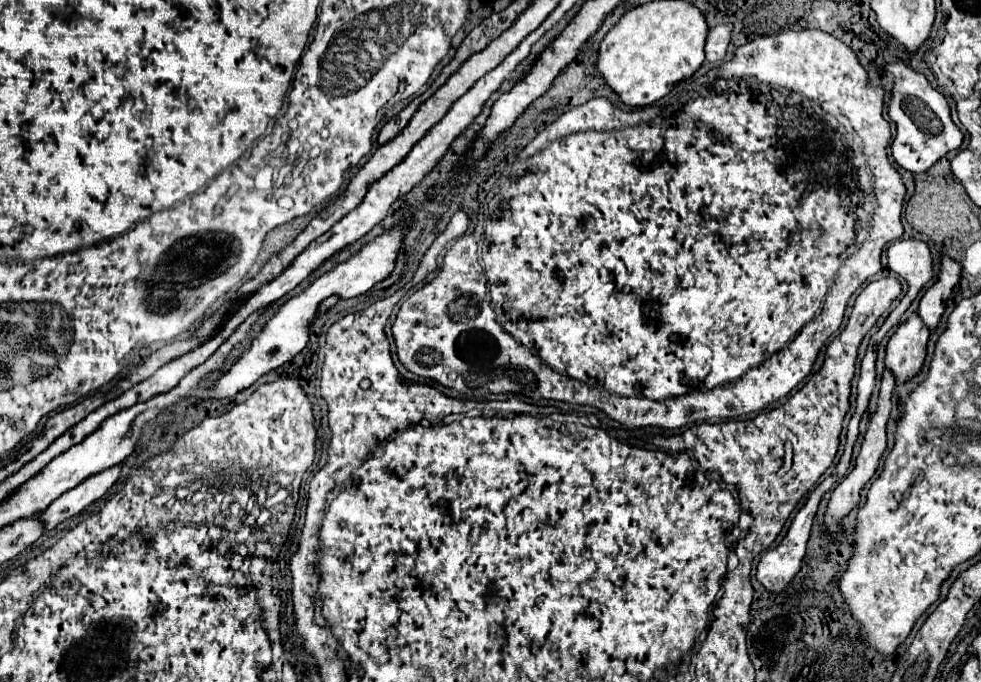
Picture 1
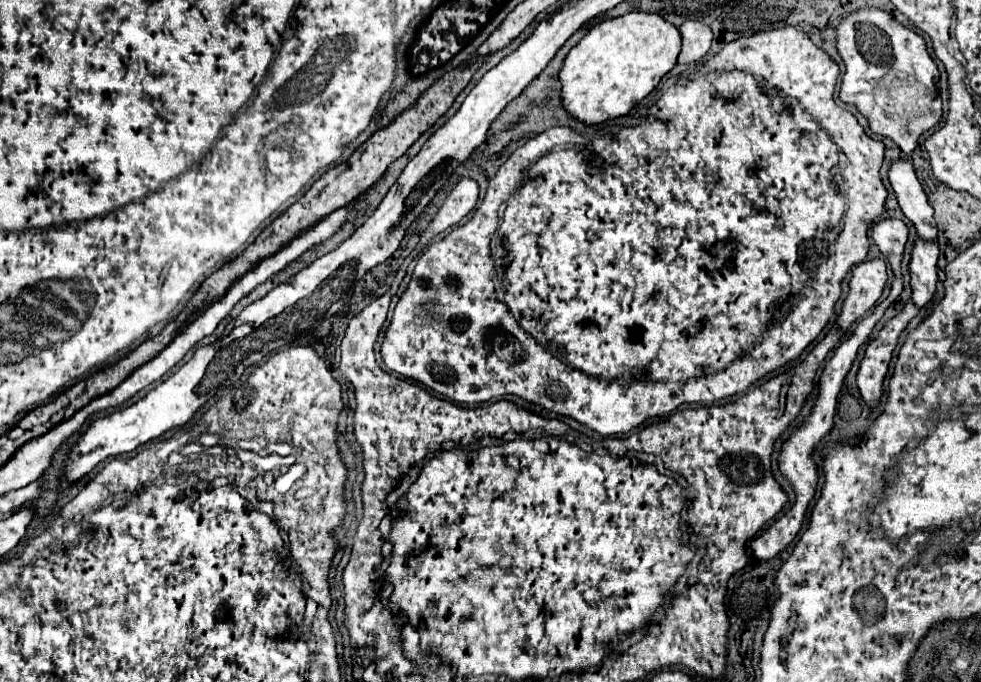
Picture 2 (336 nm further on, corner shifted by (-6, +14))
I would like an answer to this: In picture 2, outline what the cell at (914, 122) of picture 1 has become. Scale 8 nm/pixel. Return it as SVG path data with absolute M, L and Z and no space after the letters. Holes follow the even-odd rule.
M863 7L847 17L835 27L837 53L845 63L845 75L839 89L839 99L847 105L855 105L859 113L869 121L869 129L881 137L889 137L897 143L903 155L911 155L917 147L917 139L923 131L931 129L941 119L941 99L937 95L935 83L939 79L939 69L931 55L927 53L925 41L913 29L901 25L889 11Z

